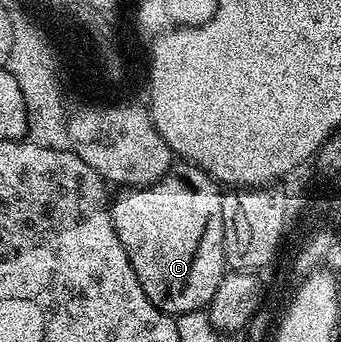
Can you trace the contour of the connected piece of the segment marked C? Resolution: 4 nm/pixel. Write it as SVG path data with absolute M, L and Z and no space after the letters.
M190 167L186 173L186 181L174 176L164 176L152 185L123 188L119 192L122 194L110 201L110 218L120 239L120 247L124 247L140 279L140 287L144 287L144 295L152 299L152 303L161 313L181 315L196 313L209 306L212 295L216 295L216 287L220 287L220 279L228 271L228 266L225 261L225 229L222 218L224 193L219 182L197 167Z

